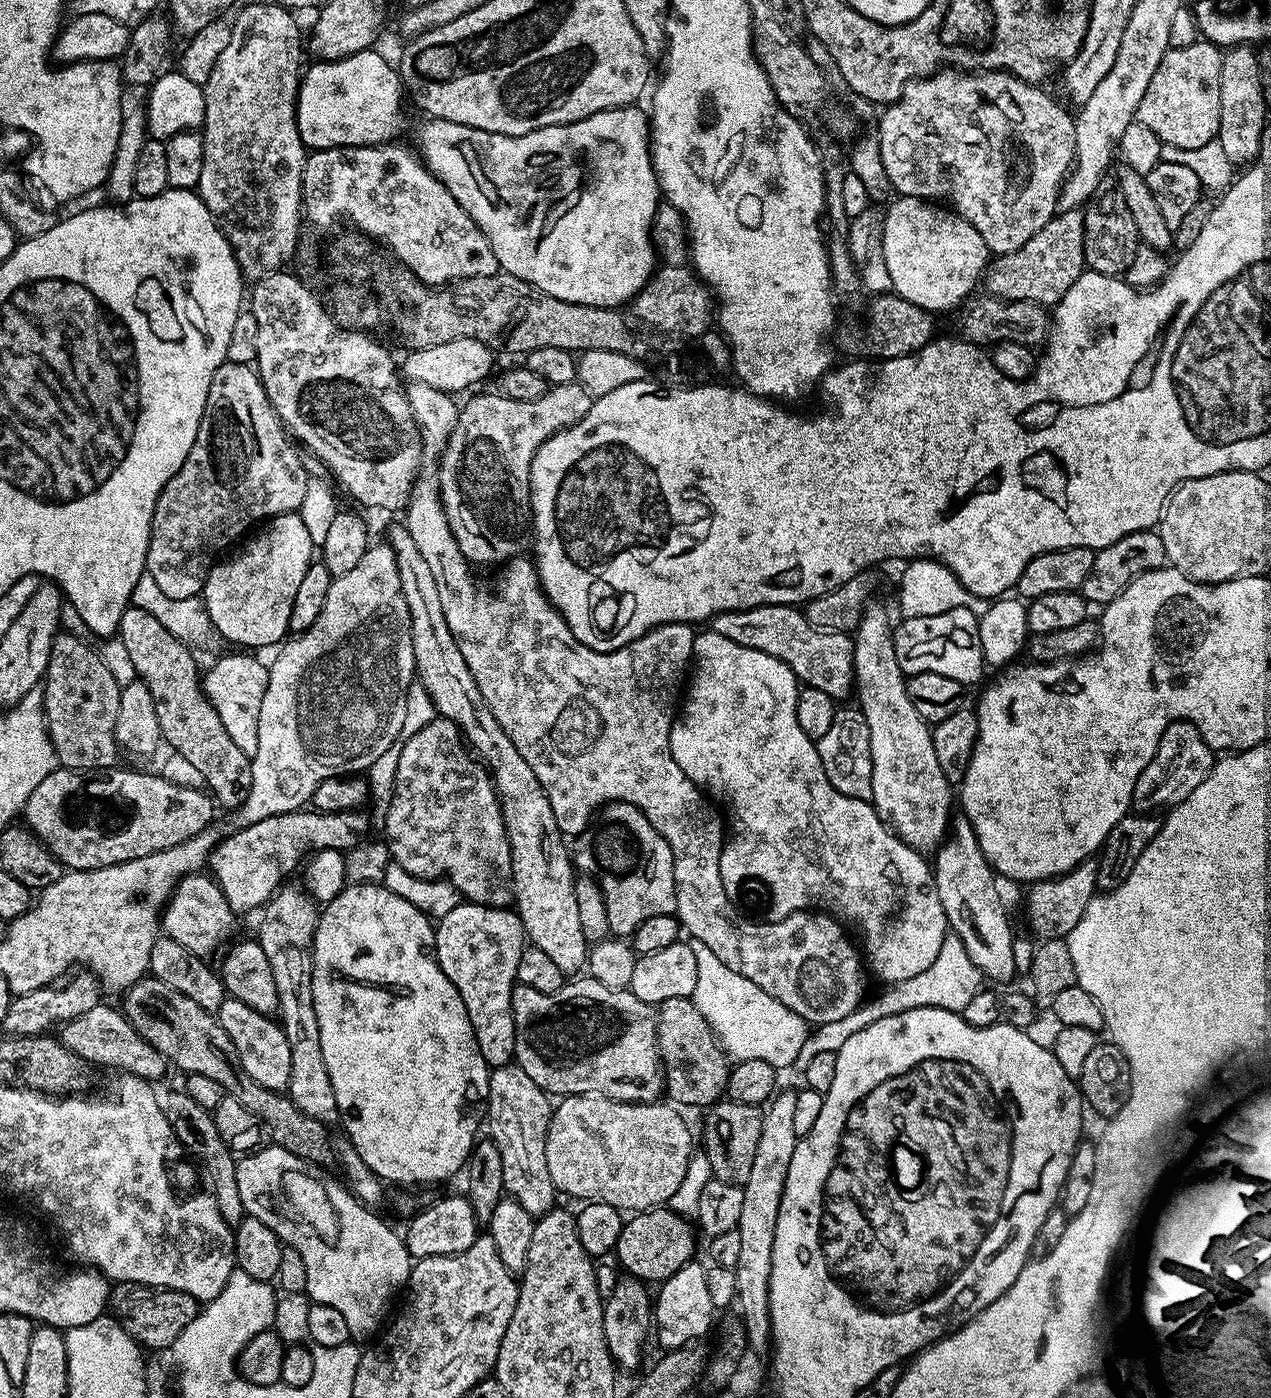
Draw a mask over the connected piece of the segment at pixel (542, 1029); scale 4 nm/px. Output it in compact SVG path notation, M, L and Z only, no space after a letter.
M585 978L569 979L560 987L558 999L517 983L512 990L512 1017L516 1027L515 1063L543 1092L552 1098L597 1092L624 1104L655 1104L665 1095L666 1081L660 1063L660 1037L656 1035L657 1013L653 1005L639 1000L630 990L602 986Z

